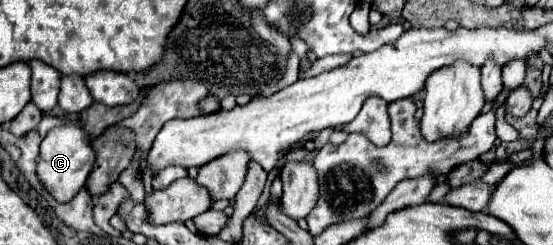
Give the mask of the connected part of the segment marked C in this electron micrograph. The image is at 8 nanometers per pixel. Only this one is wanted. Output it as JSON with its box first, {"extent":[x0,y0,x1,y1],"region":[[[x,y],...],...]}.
{"extent":[36,124,94,204],"region":[[[62,124],[60,128],[48,132],[48,136],[42,140],[36,174],[42,186],[50,192],[50,196],[56,202],[64,204],[70,202],[80,188],[84,188],[92,166],[94,166],[94,150],[86,140],[86,134],[80,130],[80,124]]]}

